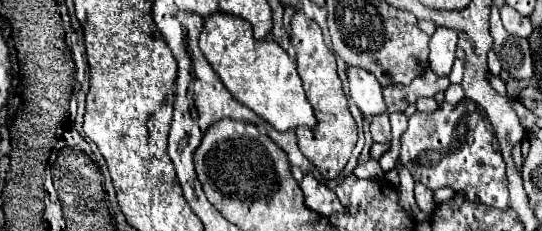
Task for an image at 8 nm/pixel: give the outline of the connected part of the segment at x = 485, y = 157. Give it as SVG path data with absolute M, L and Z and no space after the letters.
M466 99L456 107L442 103L434 113L416 111L402 135L400 163L412 173L414 181L424 183L432 191L450 185L454 191L464 191L466 197L480 199L490 207L510 207L506 165L498 149L494 129L490 129L490 121L486 121L482 109L478 109L478 105L470 105Z

